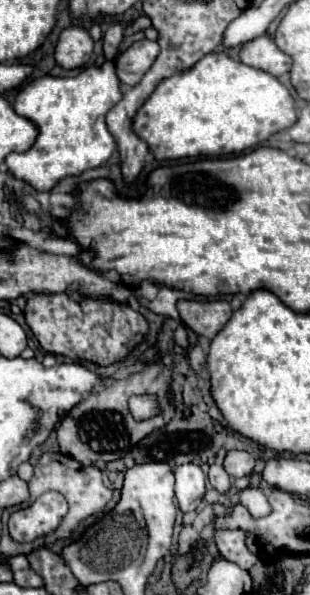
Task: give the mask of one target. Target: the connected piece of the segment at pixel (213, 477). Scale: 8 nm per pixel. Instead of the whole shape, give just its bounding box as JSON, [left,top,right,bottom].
[208,465,232,493]

